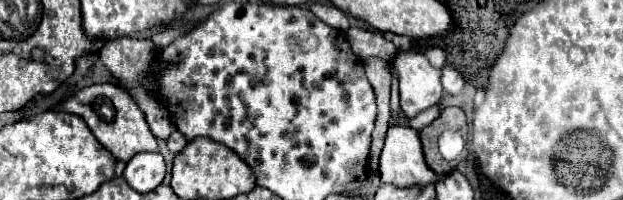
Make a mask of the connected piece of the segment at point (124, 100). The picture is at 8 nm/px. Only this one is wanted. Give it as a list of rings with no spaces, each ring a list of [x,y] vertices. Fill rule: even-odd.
[[[112,83],[95,84],[81,88],[75,92],[69,100],[59,104],[55,110],[65,110],[71,114],[77,114],[85,120],[85,124],[91,128],[95,138],[117,158],[123,162],[129,162],[139,152],[157,152],[157,140],[153,132],[149,130],[149,124],[145,120],[145,114],[137,106],[135,100],[123,87]],[[109,102],[115,110],[103,110],[101,104]]]

